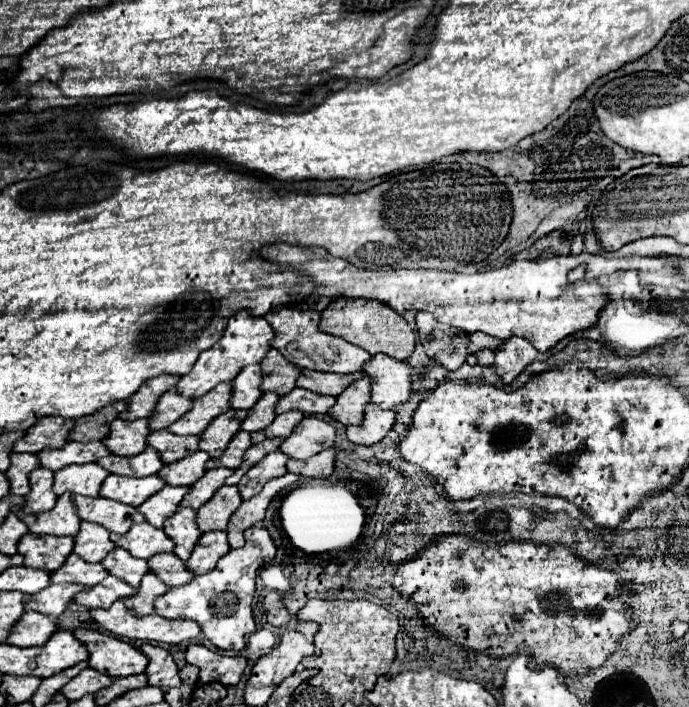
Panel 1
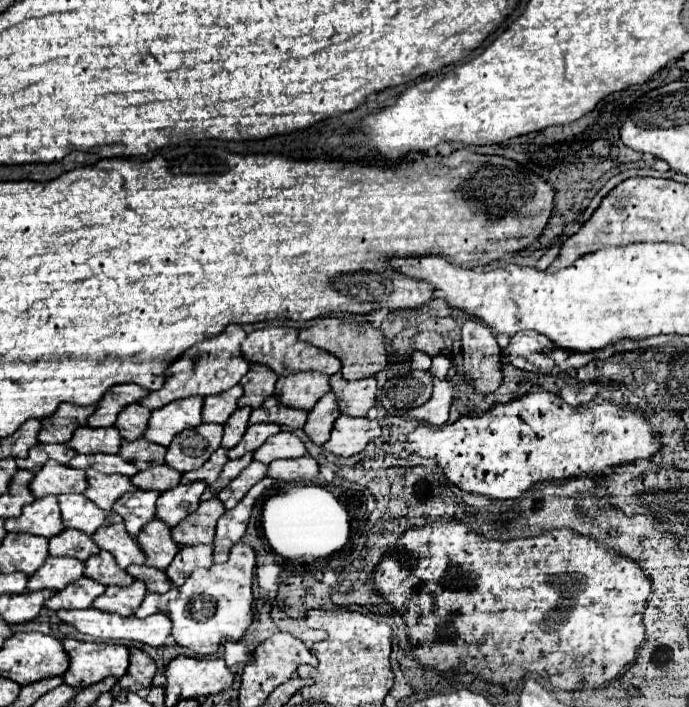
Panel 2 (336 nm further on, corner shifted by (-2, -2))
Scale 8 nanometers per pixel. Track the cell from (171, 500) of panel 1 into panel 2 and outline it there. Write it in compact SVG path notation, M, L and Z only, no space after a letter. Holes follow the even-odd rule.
M137 489L135 493L121 495L115 501L113 511L123 517L123 523L125 523L127 533L131 537L137 537L141 527L155 517L155 501L157 501L157 497L159 497L157 491L141 491L141 489Z

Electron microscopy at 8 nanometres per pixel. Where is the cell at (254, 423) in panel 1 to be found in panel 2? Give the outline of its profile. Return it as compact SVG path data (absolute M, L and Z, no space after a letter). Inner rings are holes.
M243 407L243 409L237 409L237 411L231 415L231 419L223 425L225 433L223 433L221 447L231 449L231 447L235 447L235 445L241 441L241 437L243 437L243 435L245 435L245 431L247 431L249 413L251 413L251 409Z

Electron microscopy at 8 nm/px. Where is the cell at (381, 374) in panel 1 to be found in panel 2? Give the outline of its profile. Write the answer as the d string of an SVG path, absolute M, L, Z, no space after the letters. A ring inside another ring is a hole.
M341 373L329 377L329 385L333 395L337 397L339 411L349 417L365 417L367 411L375 405L377 397L377 381L375 377L345 381Z

